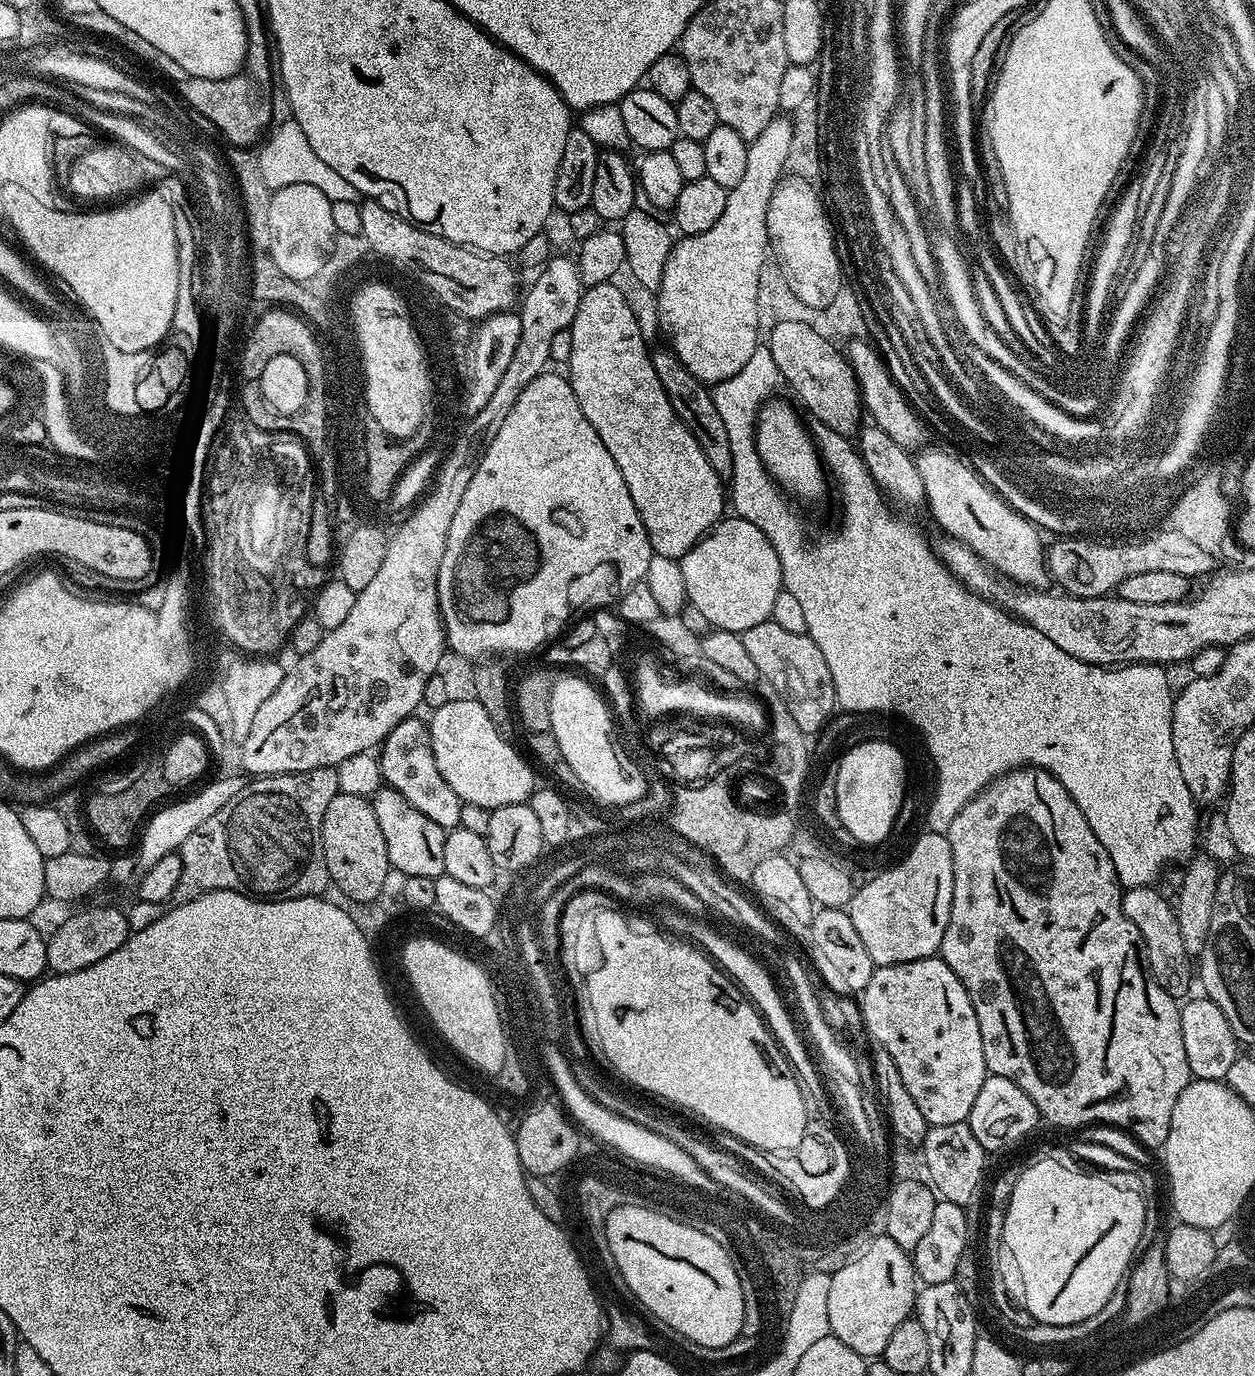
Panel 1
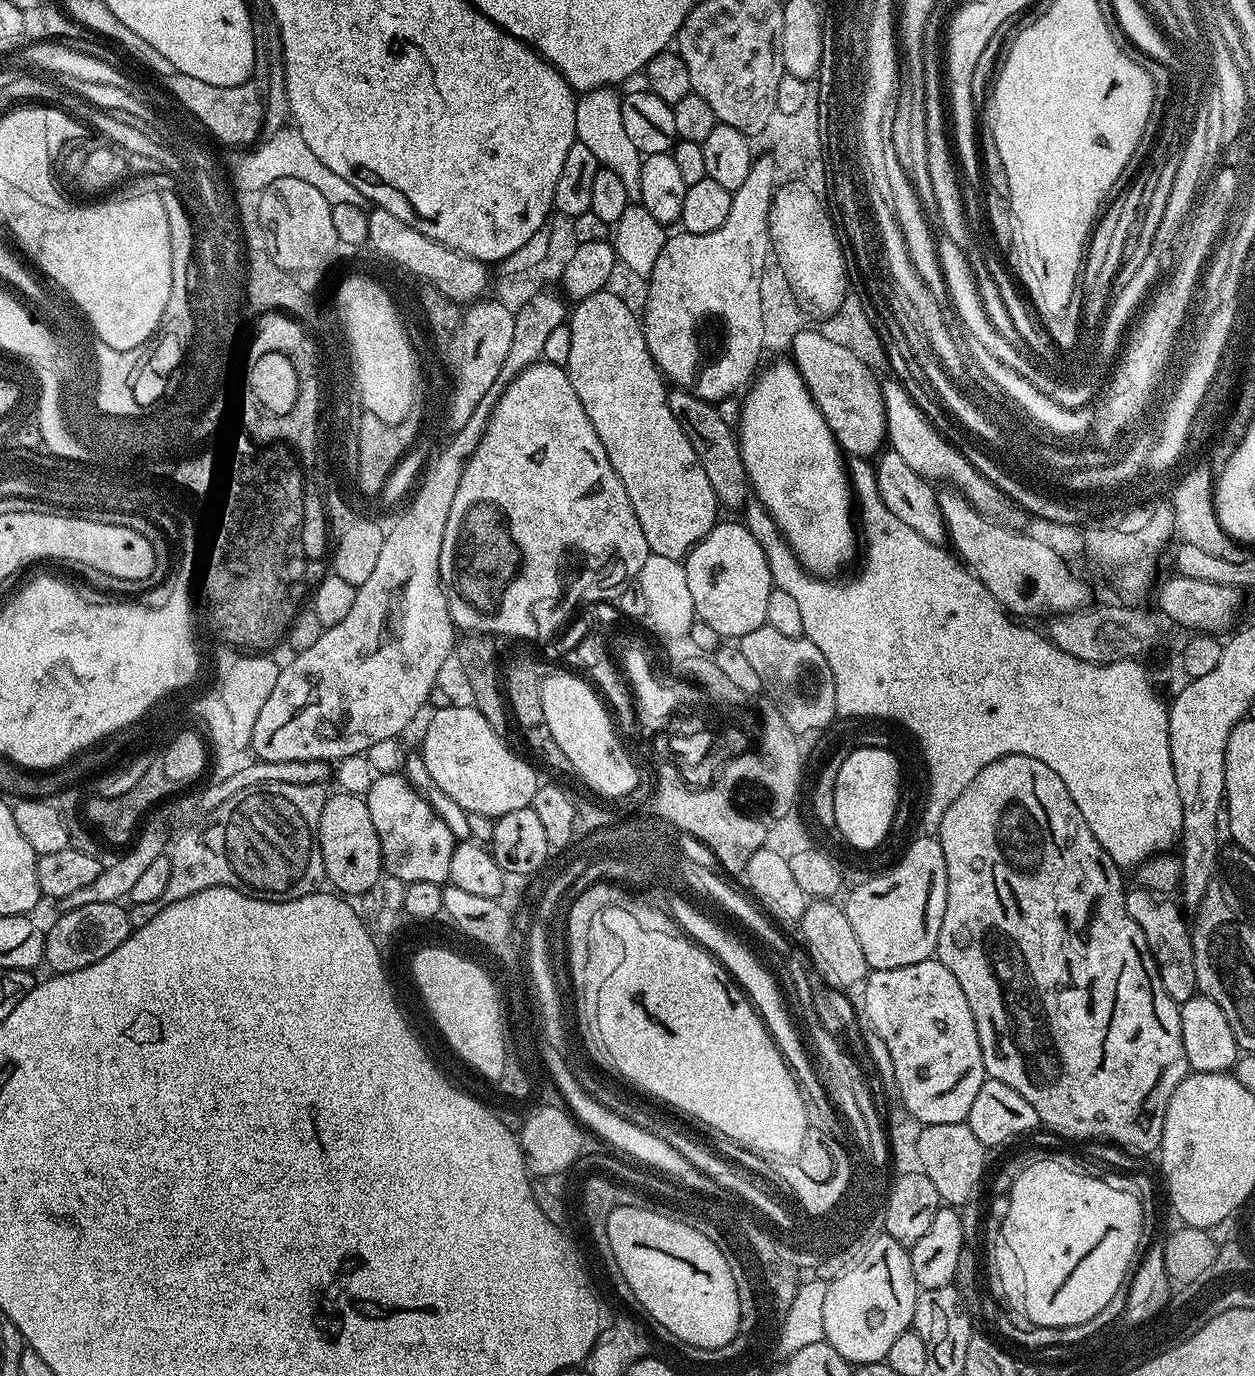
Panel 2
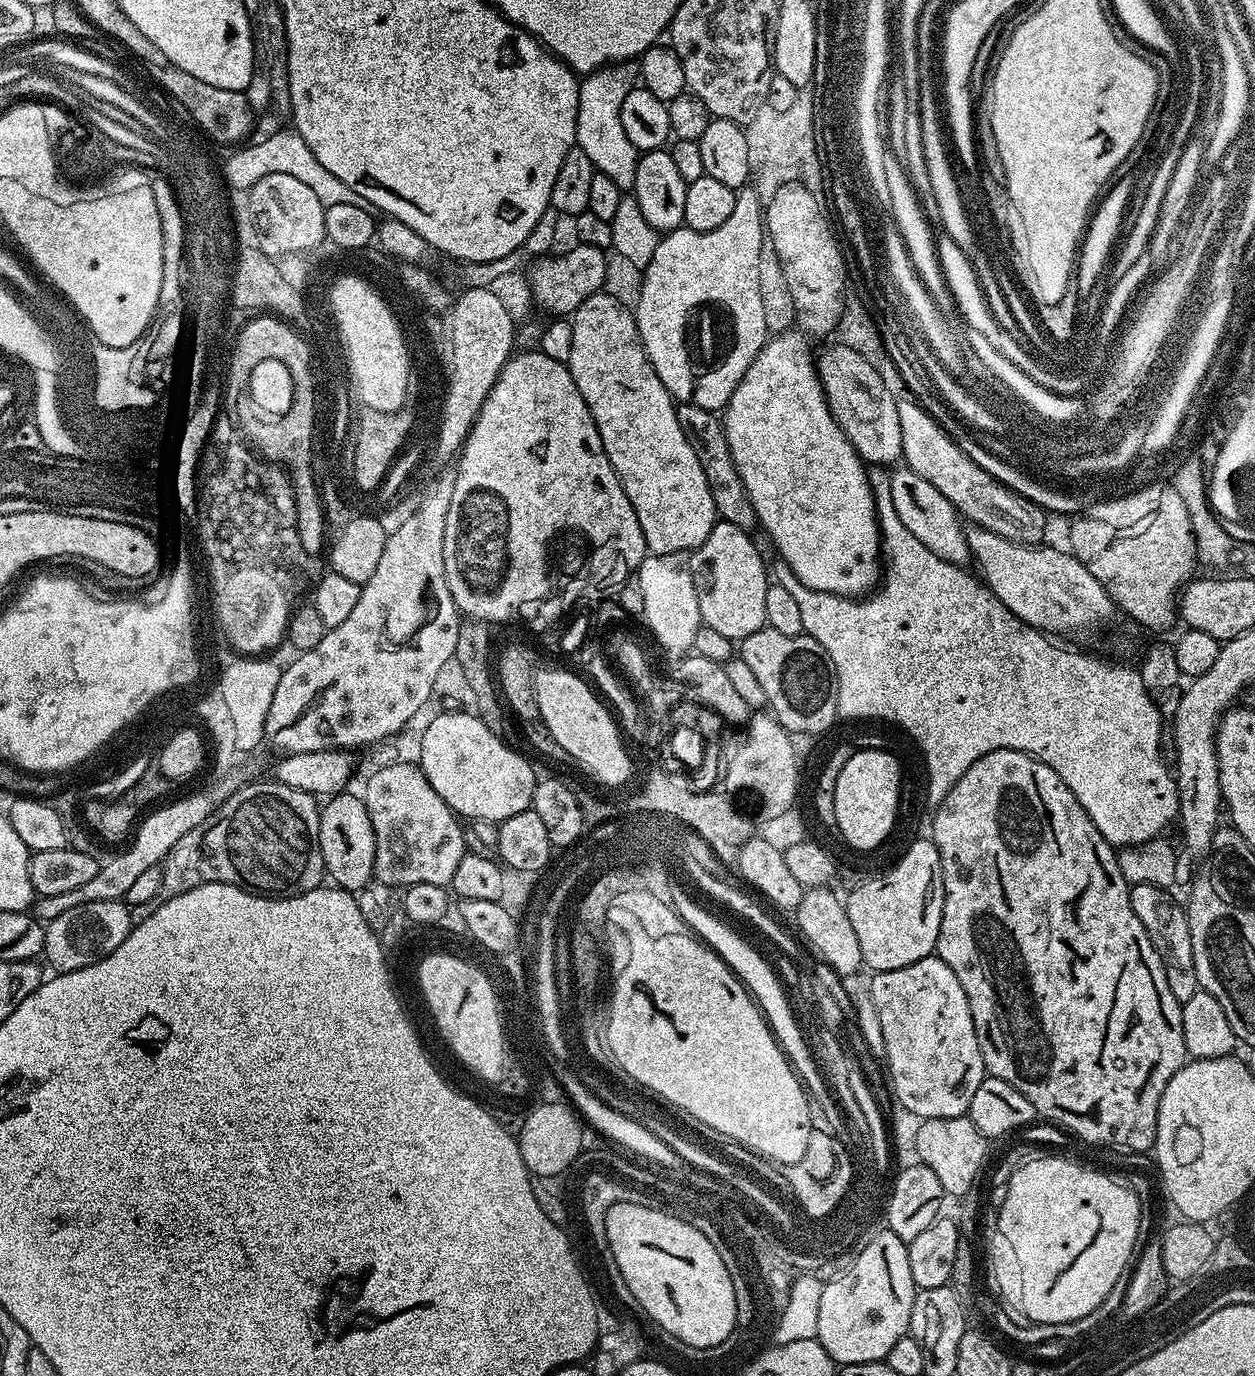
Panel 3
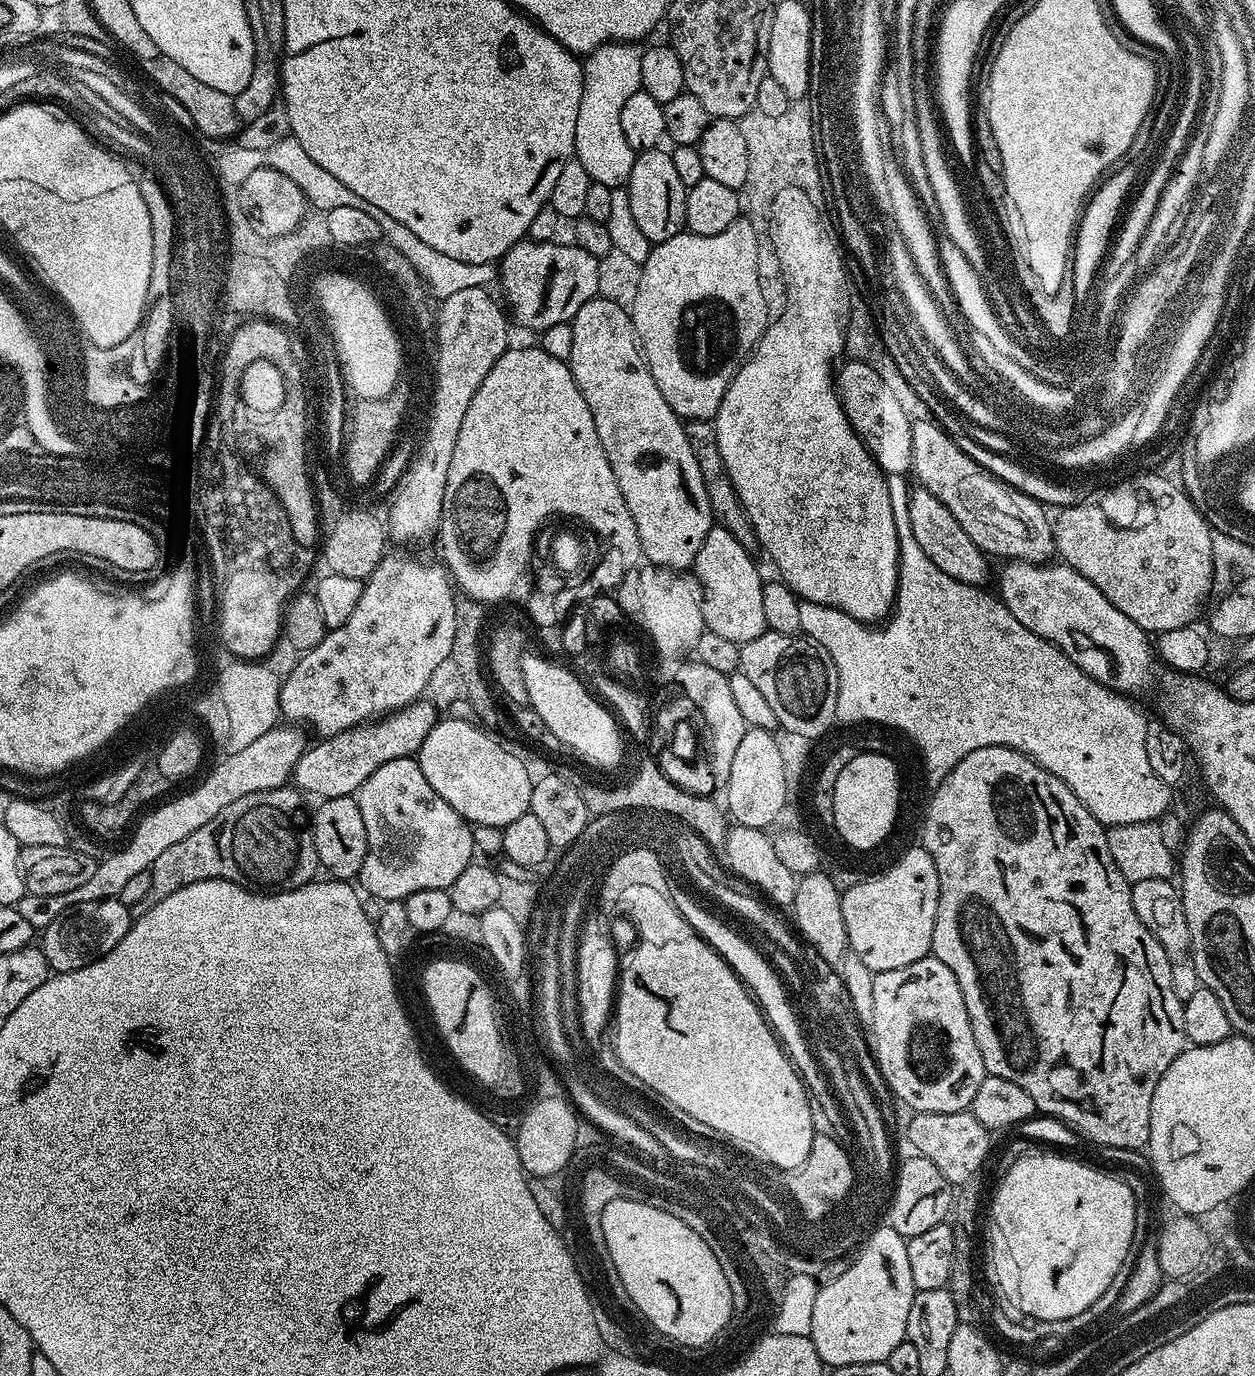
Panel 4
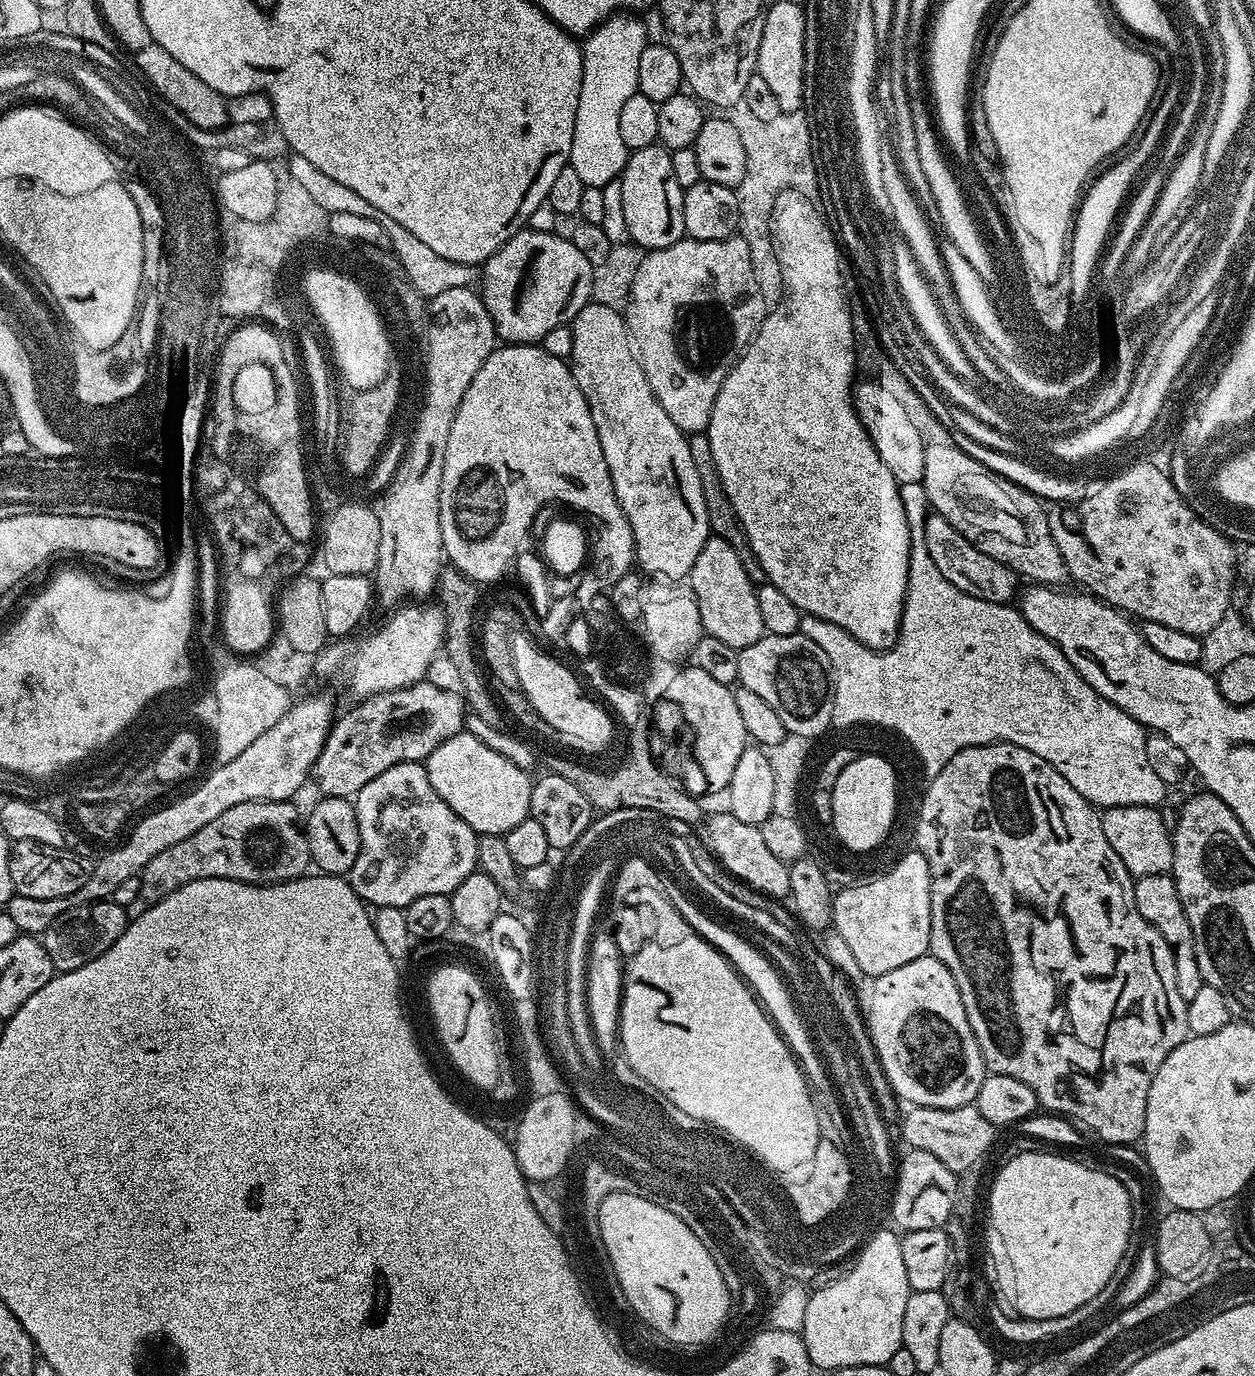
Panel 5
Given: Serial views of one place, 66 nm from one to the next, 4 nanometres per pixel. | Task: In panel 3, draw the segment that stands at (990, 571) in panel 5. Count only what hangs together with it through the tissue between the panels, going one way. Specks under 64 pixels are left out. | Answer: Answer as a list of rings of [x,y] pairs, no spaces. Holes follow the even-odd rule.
[[[896,466],[891,469],[888,481],[892,487],[892,505],[894,510],[898,510],[898,518],[902,518],[902,526],[926,546],[926,550],[938,554],[951,564],[967,565],[970,560],[968,551],[968,538],[965,529],[960,529],[962,525],[961,517],[956,511],[956,507],[938,490],[938,486],[933,486],[931,482],[926,482],[922,474],[918,474],[907,466]]]

